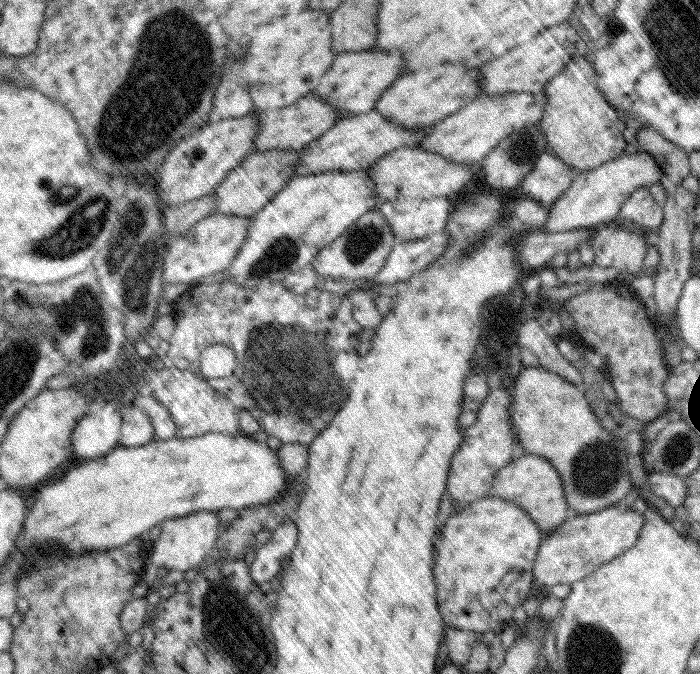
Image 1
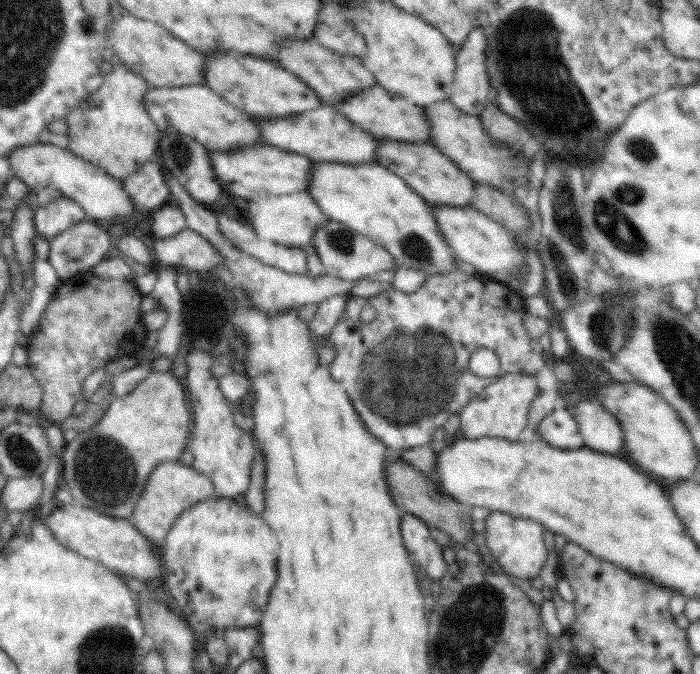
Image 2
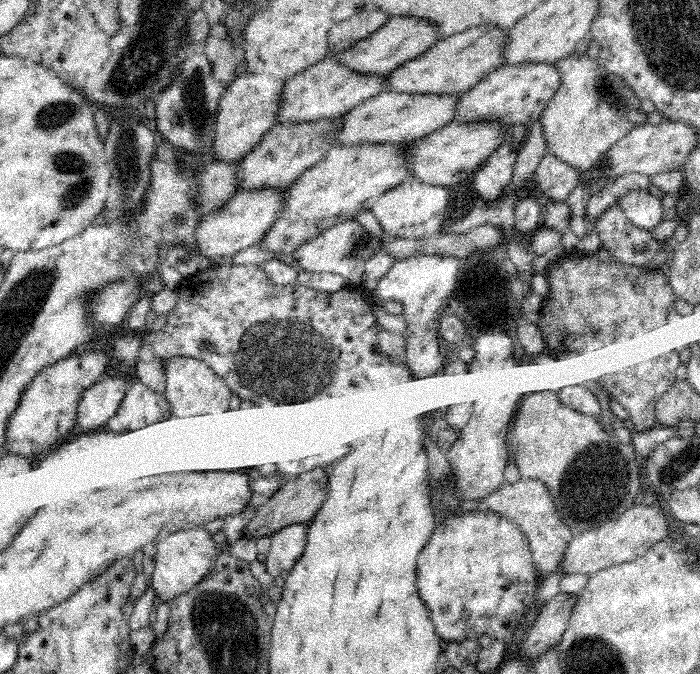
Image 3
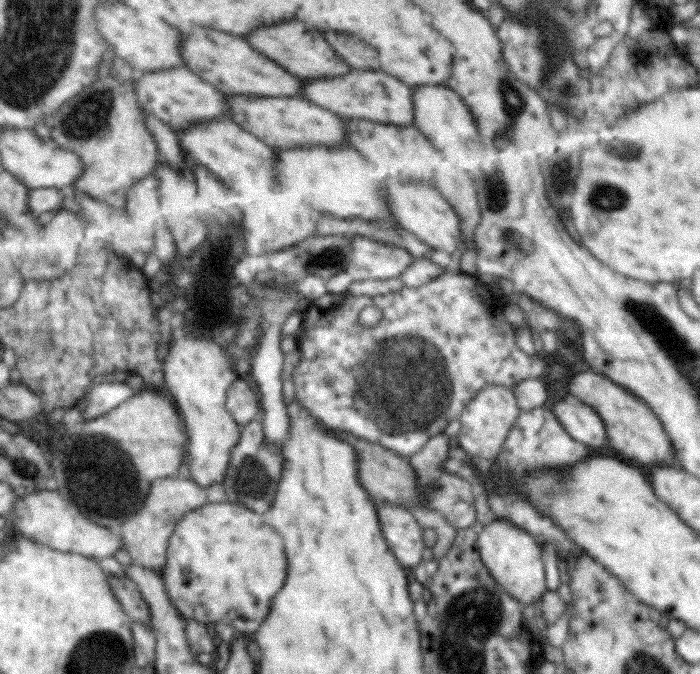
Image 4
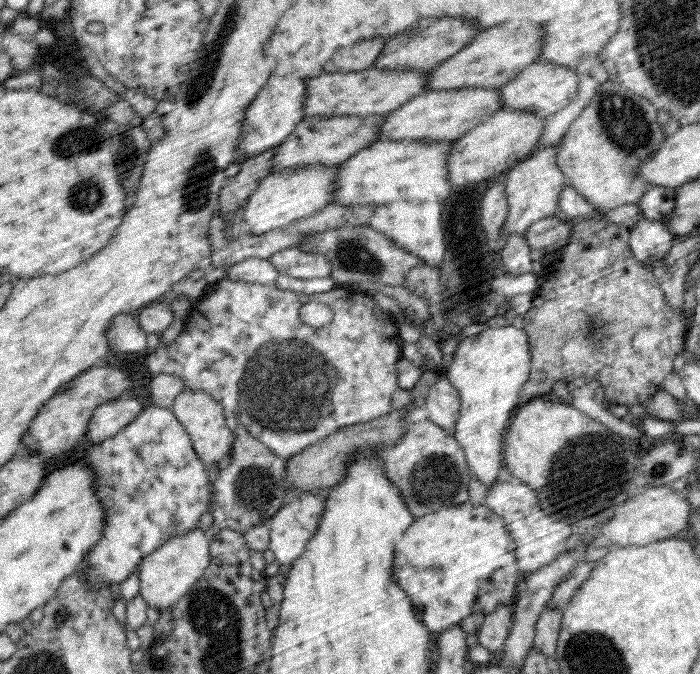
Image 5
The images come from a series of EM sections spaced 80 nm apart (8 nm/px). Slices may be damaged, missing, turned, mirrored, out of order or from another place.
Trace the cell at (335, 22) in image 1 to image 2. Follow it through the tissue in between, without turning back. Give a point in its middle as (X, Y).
(332, 32)

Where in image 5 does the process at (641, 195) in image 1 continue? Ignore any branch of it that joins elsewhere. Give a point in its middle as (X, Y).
(651, 240)

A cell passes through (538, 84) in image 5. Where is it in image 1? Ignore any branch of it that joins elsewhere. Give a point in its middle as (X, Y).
(467, 137)

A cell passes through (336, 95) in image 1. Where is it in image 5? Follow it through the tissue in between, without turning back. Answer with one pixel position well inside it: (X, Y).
(422, 48)

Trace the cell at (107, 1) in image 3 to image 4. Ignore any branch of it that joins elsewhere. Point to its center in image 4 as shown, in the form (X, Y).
(535, 39)

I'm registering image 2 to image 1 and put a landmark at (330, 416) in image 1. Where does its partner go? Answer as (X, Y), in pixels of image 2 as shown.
(369, 416)

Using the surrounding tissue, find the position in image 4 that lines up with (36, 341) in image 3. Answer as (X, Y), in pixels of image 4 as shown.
(648, 369)

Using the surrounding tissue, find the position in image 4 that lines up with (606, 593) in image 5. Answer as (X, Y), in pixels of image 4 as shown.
(84, 595)

